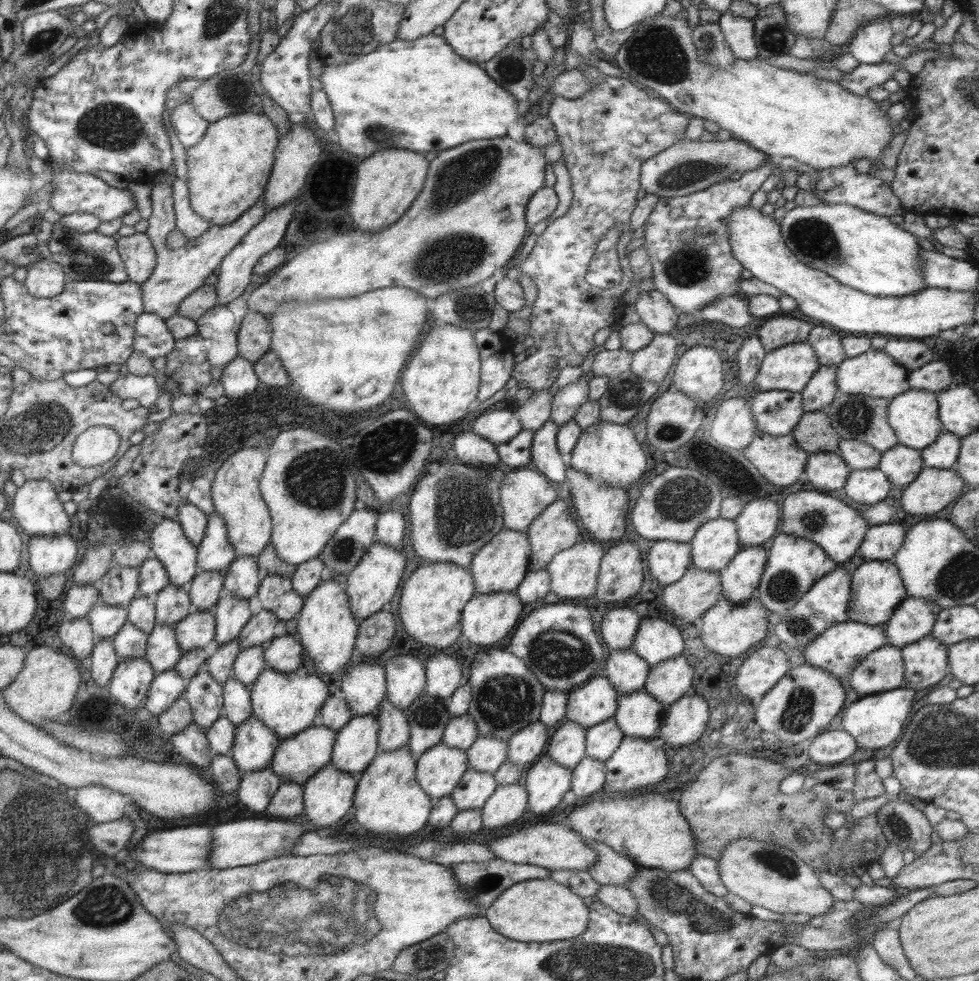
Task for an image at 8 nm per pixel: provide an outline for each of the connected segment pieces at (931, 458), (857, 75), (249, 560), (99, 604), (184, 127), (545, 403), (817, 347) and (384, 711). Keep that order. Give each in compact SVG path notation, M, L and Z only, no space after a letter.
M944 429L936 440L921 450L925 466L952 469L958 460L961 438Z
M881 62L880 64L860 63L852 71L844 72L844 79L840 82L846 90L864 96L874 85L883 85L889 78L893 78L896 70L903 68L896 63Z
M251 556L236 557L223 578L224 590L250 600L259 591L262 577L256 559Z
M100 597L91 606L86 617L99 639L112 639L122 625L128 621L128 609L107 603Z
M189 99L171 111L171 124L184 148L189 149L204 136L209 122Z
M548 389L534 391L522 406L516 406L515 411L521 425L526 430L536 432L551 418L553 396Z
M814 325L807 342L812 346L821 365L838 366L847 357L842 340L842 336L832 332L831 327Z
M384 700L377 717L379 723L379 749L390 752L398 750L409 743L411 729L405 714L405 710L394 707L388 700Z

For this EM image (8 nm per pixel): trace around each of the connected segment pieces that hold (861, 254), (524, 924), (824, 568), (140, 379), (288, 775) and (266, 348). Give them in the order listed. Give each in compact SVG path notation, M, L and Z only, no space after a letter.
M818 204L797 206L786 212L779 223L784 243L803 264L826 272L840 284L874 296L904 296L926 288L922 279L920 245L916 236L906 232L889 218L860 210L850 204Z
M550 877L517 882L507 888L498 900L487 907L483 915L502 936L520 942L554 942L582 934L589 921L589 907L570 887L558 884Z
M779 532L770 548L770 556L756 590L756 598L762 601L768 612L784 613L792 608L819 578L833 571L836 566L838 564L813 540Z
M119 374L109 387L116 396L138 400L146 408L154 406L161 395L158 382L153 375Z
M317 721L304 732L291 736L287 739L281 739L278 749L272 758L270 769L274 771L283 781L297 782L303 785L305 780L314 776L315 772L322 770L324 766L331 763L333 746L337 734L330 730L328 726L323 726Z
M248 311L237 334L239 356L253 364L271 351L273 326L261 312Z

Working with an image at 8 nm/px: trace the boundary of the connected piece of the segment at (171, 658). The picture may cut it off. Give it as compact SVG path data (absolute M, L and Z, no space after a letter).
M156 622L148 634L147 643L145 657L150 661L157 674L167 671L169 668L175 668L183 650L178 644L174 626Z

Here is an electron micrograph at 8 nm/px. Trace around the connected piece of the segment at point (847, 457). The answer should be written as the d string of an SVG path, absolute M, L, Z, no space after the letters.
M841 439L838 453L853 471L878 469L883 452L861 440Z

